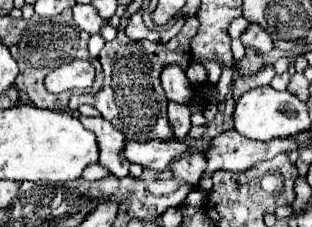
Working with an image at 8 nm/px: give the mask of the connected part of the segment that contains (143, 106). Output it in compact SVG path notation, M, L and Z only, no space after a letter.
M129 16L121 18L121 26L119 26L119 34L115 40L107 42L105 48L99 54L101 66L103 66L103 74L105 74L105 88L91 96L79 96L81 104L93 104L115 128L119 128L123 132L123 136L127 140L137 140L137 142L149 142L149 140L165 140L165 138L173 138L171 134L171 126L167 122L165 116L165 92L159 86L159 74L163 70L163 66L167 64L179 64L179 66L189 66L189 42L195 36L197 28L199 28L199 20L197 16L187 18L185 26L181 28L181 32L171 38L167 44L149 44L149 42L133 42L125 36L123 28L127 26Z

